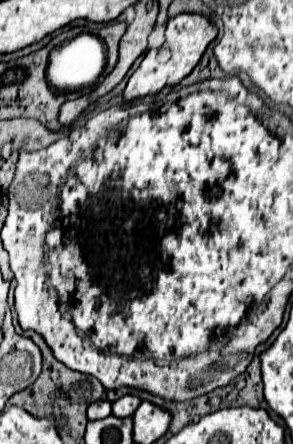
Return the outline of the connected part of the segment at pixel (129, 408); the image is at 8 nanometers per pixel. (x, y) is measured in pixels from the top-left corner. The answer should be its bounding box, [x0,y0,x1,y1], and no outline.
[112,394,140,418]

